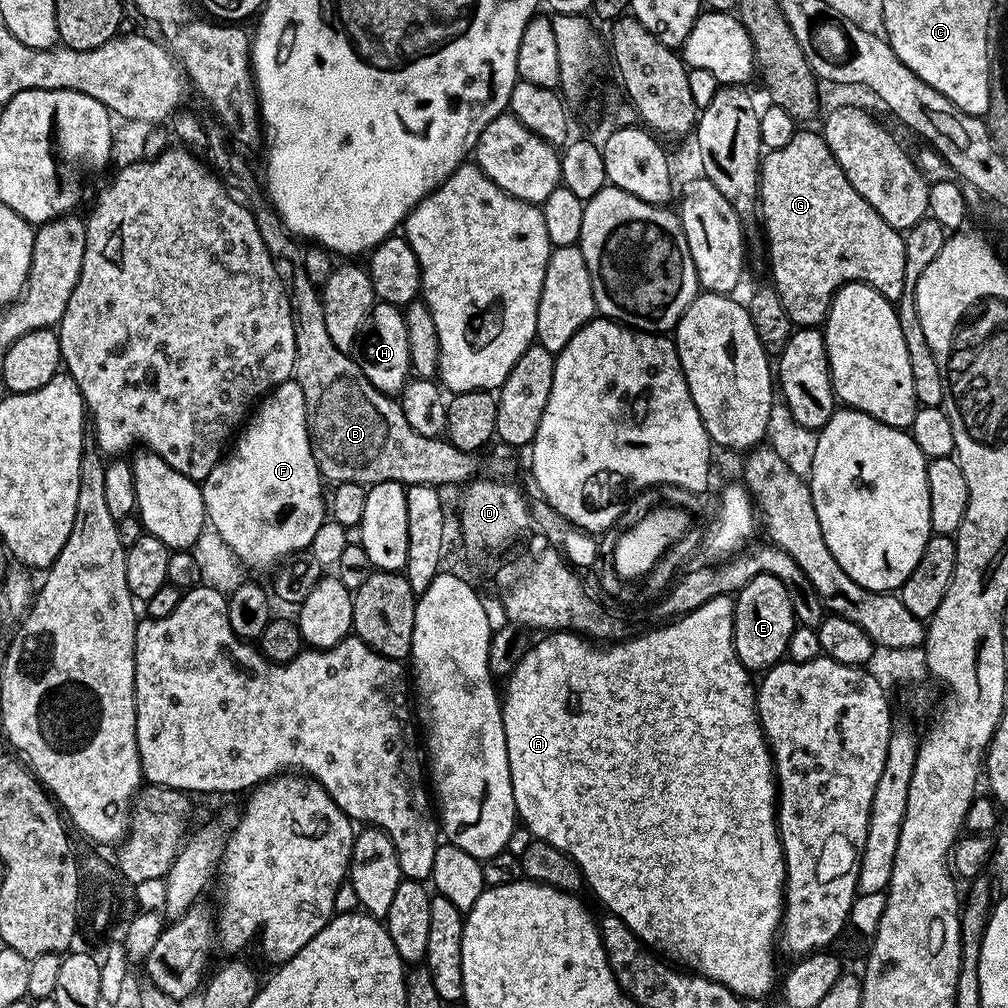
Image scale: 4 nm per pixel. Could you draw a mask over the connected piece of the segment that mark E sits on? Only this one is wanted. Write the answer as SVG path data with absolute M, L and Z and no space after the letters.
M763 572L758 574L738 593L735 593L736 609L732 615L732 637L738 658L749 670L767 670L781 663L788 655L790 634L798 626L794 606L790 606L790 594L778 578Z

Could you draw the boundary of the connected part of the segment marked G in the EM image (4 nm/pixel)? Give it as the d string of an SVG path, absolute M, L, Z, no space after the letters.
M797 130L794 138L790 138L790 142L786 142L786 146L773 148L763 157L760 163L759 214L764 219L764 236L768 239L768 264L772 267L772 280L770 280L770 284L771 287L776 289L778 298L782 302L782 306L792 320L793 325L801 328L815 328L823 325L824 318L828 314L828 305L832 303L832 295L843 284L849 284L855 280L861 280L862 283L868 284L874 290L878 290L878 294L882 294L887 300L898 302L902 298L904 281L908 272L908 250L905 237L897 229L891 228L880 217L878 210L874 210L874 206L870 206L870 202L866 202L866 198L862 198L862 194L858 194L858 190L854 190L850 178L846 178L842 166L838 166L838 162L834 158L834 154L830 154L830 146L826 146L824 137L819 131L804 132L804 130Z

